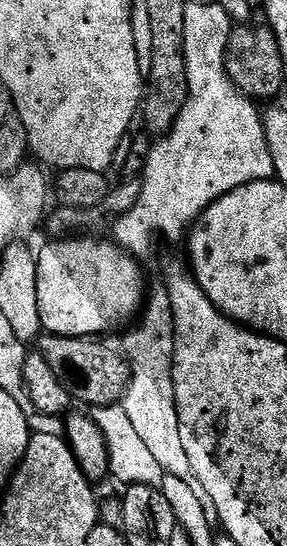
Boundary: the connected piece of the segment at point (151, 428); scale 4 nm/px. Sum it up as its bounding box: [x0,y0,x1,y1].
[120,289,219,526]

